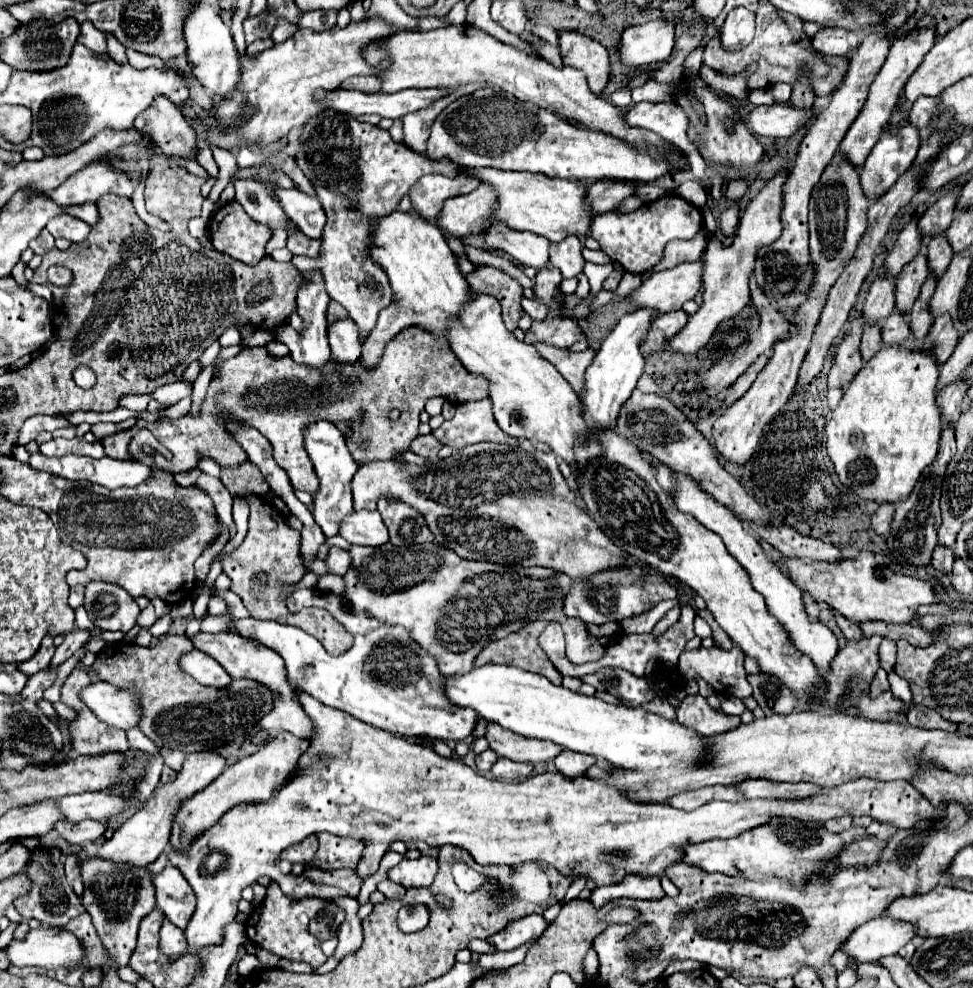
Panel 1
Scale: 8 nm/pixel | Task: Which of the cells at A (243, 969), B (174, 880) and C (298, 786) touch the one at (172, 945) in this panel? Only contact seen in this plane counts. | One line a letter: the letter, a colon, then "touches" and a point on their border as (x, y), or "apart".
A: apart
B: touches (174, 923)
C: touches (185, 941)

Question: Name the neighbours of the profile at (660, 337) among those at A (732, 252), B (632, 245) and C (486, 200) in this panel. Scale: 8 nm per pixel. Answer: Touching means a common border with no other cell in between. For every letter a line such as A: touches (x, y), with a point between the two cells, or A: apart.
A: touches (678, 333)
B: apart
C: apart

